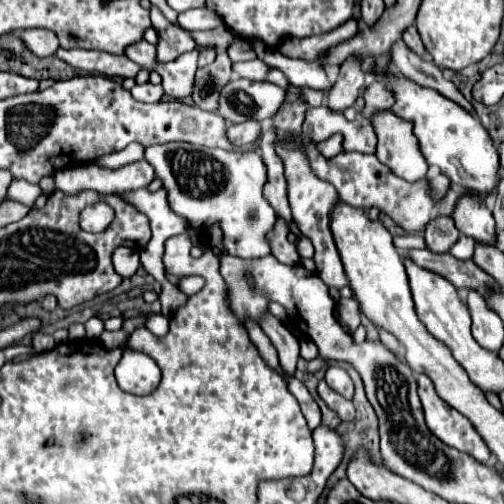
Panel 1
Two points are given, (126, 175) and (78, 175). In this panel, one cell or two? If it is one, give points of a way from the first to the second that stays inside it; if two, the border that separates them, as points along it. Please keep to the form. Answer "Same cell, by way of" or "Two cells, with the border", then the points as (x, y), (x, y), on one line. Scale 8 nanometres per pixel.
Same cell, by way of (93, 184)

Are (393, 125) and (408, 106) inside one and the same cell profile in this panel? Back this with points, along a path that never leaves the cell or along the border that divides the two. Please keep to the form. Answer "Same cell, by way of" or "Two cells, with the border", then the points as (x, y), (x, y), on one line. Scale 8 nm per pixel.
Two cells, with the border (390, 109), (391, 112), (394, 112), (402, 119), (409, 120), (414, 125), (413, 132), (418, 138), (422, 155), (425, 156), (430, 169)

